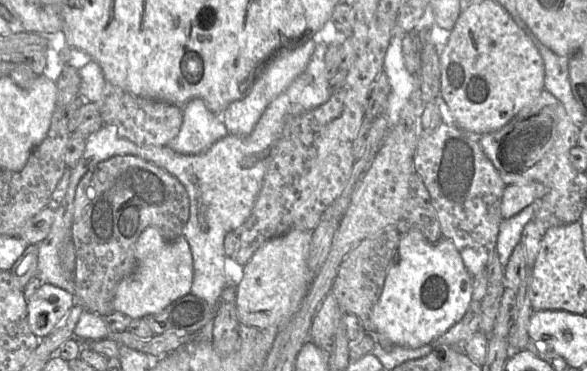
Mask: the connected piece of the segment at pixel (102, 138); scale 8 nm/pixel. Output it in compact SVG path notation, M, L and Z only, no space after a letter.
M305 71L299 75L288 88L277 96L265 109L253 131L246 136L238 136L228 133L216 141L206 151L200 154L182 154L169 146L140 146L118 134L117 128L103 124L100 129L86 137L86 146L77 165L71 169L69 185L61 204L55 209L54 221L47 237L38 244L38 270L37 276L42 283L52 284L74 295L75 283L73 275L67 274L61 265L60 249L65 241L72 239L72 224L74 214L74 199L77 186L82 177L92 170L98 163L117 155L134 155L165 169L175 176L185 187L190 200L189 220L183 230L193 256L194 278L190 293L203 299L210 305L218 305L218 300L226 287L224 238L229 231L240 229L249 217L254 203L261 190L264 175L269 162L270 153L283 134L287 121L294 116L312 110L329 98L324 87L312 88L305 84Z

